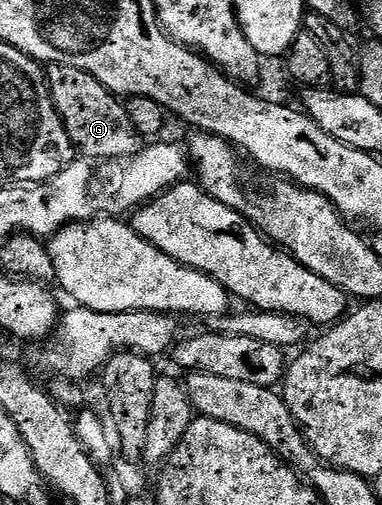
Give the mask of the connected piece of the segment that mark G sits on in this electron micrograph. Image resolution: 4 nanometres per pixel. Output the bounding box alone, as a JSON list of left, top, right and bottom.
[46,63,142,161]

